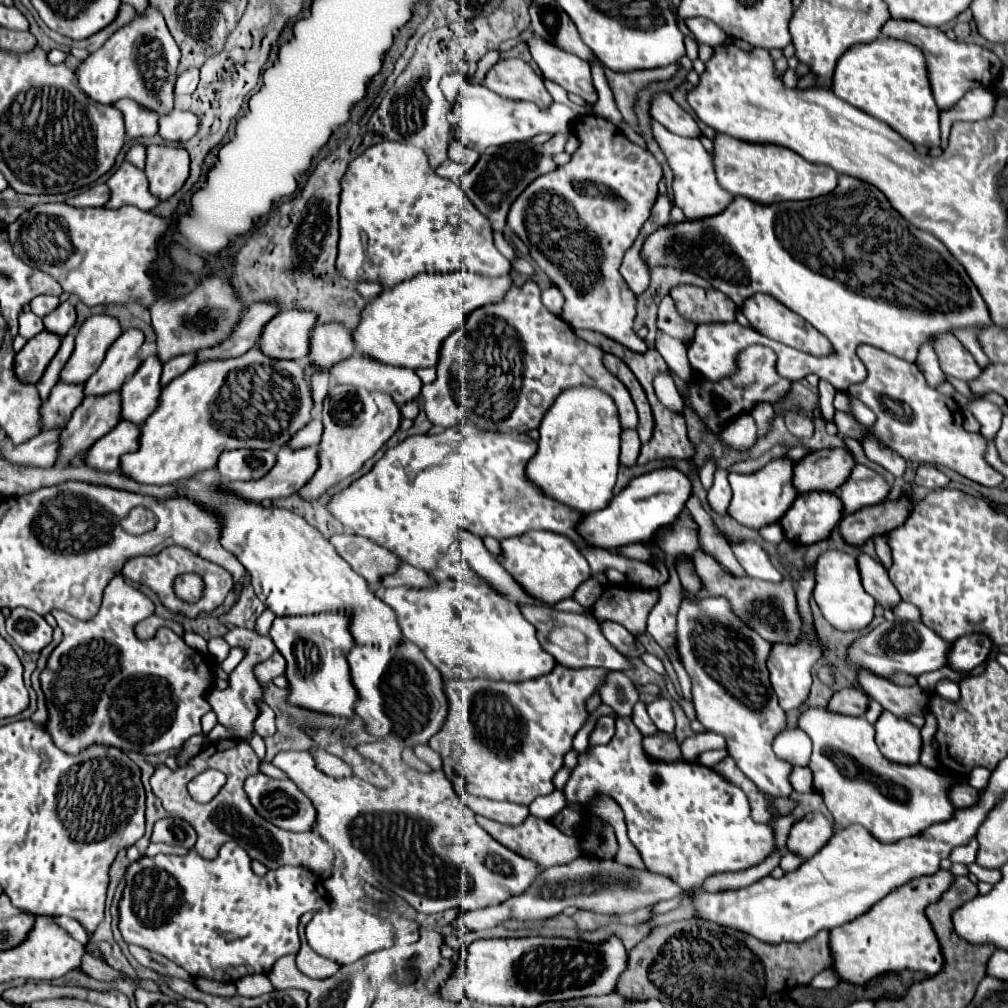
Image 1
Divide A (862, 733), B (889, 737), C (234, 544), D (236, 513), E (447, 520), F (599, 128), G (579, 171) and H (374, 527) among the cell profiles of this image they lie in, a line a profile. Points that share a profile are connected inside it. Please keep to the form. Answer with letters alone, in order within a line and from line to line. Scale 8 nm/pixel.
A
B
C D
E H
F G

